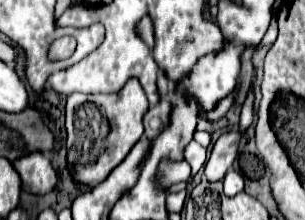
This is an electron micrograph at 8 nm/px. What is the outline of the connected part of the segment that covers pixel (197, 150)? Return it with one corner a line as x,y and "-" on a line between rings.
191,140
185,150
183,150
183,160
189,162
191,166
191,174
195,176
199,172
199,168
205,164
205,158
207,158
207,150
203,146
199,146
195,140

